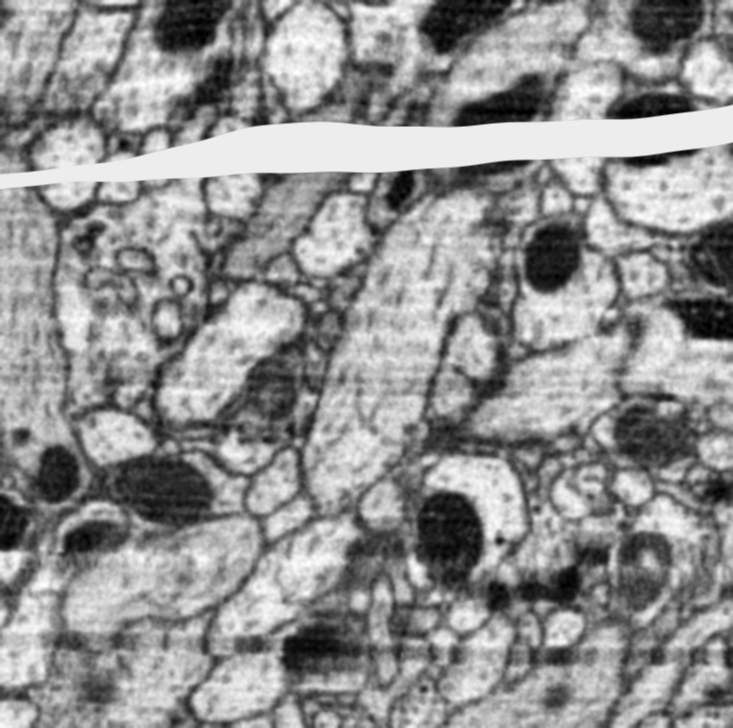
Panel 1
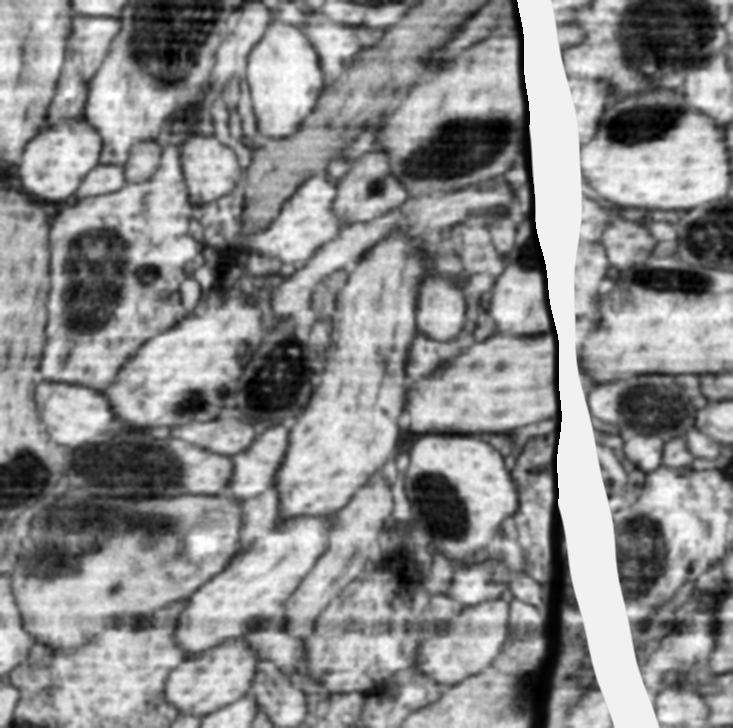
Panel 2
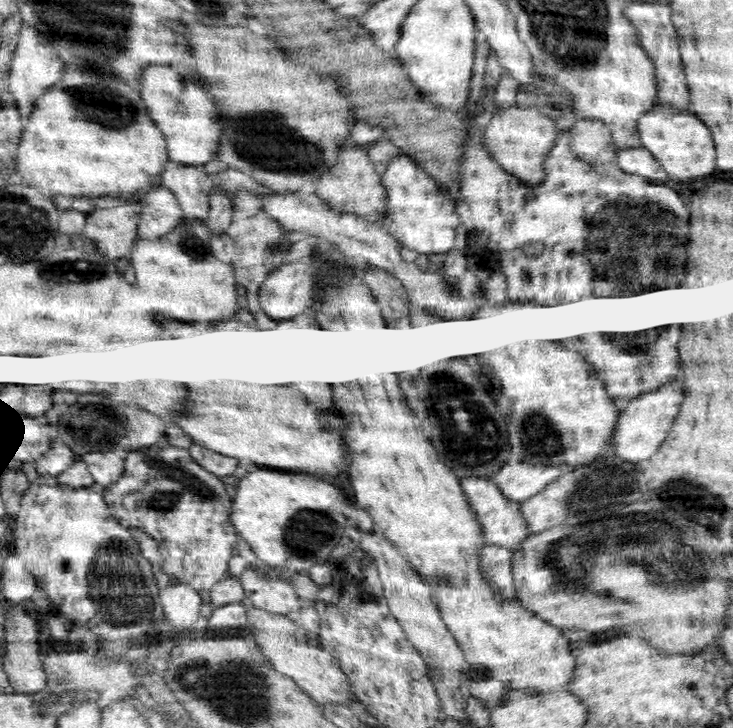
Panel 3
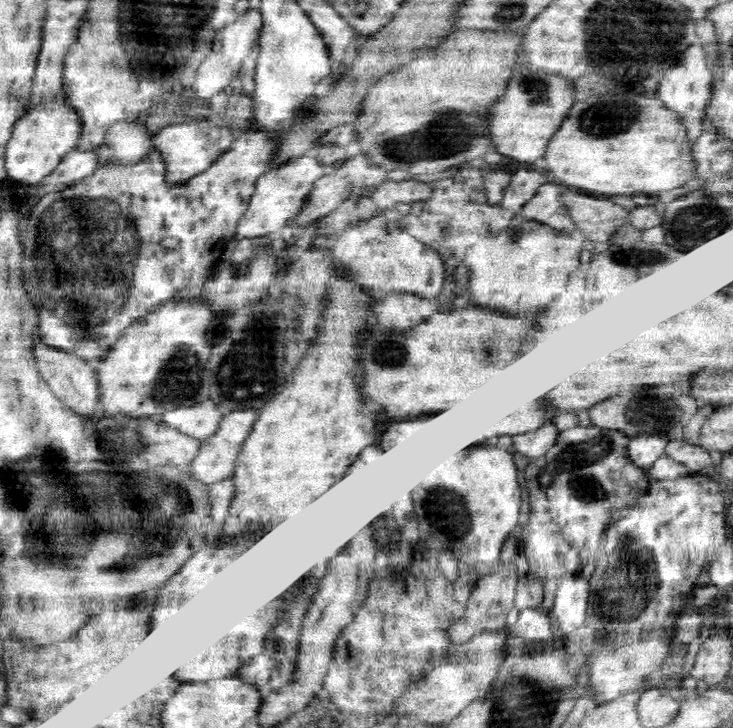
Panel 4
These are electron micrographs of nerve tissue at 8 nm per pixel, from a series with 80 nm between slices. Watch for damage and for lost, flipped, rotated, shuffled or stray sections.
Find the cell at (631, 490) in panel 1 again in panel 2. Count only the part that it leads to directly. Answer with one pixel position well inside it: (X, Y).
(645, 451)

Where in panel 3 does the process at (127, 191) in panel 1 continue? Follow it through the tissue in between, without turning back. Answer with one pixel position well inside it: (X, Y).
(640, 161)

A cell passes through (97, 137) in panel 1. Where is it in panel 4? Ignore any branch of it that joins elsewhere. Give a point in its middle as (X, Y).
(39, 138)

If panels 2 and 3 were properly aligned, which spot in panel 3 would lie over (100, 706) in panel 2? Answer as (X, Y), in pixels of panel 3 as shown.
(640, 710)

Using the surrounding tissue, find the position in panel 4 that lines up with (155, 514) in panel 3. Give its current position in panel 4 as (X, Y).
(595, 503)

